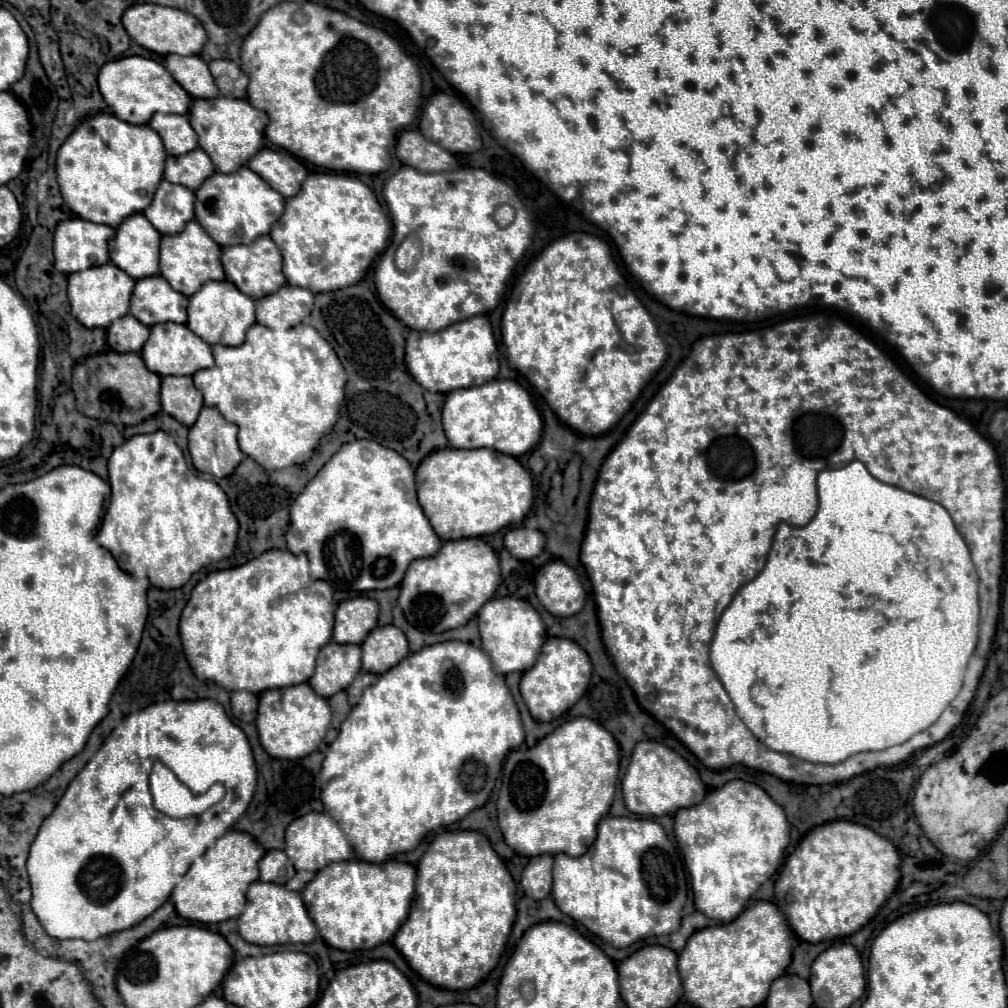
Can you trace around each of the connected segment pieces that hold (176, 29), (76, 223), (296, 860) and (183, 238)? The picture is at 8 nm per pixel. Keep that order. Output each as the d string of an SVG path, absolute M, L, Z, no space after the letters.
M150 3L132 5L126 9L126 13L122 17L122 25L128 31L128 35L132 37L132 41L136 41L138 45L142 45L148 51L154 51L158 55L200 53L206 43L206 31L204 31L202 23L194 15L174 9L174 7L150 5Z
M80 217L60 221L54 231L54 267L62 273L76 273L108 263L106 245L114 229Z
M308 813L298 819L294 819L286 827L286 855L290 857L296 871L318 871L334 861L344 861L352 857L350 843L340 827L338 821L334 821L328 813Z
M188 221L186 229L176 235L162 235L160 241L160 275L170 283L172 289L190 297L206 281L222 281L224 269L220 263L220 245L214 243L198 221Z

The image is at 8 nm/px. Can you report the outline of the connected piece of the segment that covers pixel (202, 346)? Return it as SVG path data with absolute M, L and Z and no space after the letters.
M158 323L150 327L150 339L142 347L142 359L152 373L164 375L194 375L198 369L212 367L212 349L200 337L196 337L186 325L178 323Z

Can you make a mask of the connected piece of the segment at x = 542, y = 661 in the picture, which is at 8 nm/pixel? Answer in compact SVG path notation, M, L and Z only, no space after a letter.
M548 637L546 643L542 645L542 651L534 667L522 673L520 693L536 721L552 721L566 713L582 697L586 685L590 683L590 675L592 675L590 657L576 641L564 637Z

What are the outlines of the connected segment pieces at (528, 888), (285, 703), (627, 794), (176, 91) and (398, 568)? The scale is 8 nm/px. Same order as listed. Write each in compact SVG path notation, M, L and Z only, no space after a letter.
M538 855L528 861L528 865L522 871L522 889L528 897L540 901L550 895L552 885L552 855Z
M308 683L266 689L260 693L256 727L260 735L260 743L270 757L278 759L300 759L310 755L318 743L324 739L330 727L330 707L324 697L318 697Z
M640 741L630 757L630 765L622 777L622 795L624 795L624 803L626 807L636 813L636 815L648 815L648 817L660 817L660 815L674 815L678 809L682 807L690 807L696 805L698 801L702 801L702 797L706 795L706 785L700 781L698 771L678 753L674 753L672 749L668 749L662 743L656 741Z
M122 57L106 63L98 73L98 87L104 101L114 115L126 123L144 125L154 113L178 113L186 115L192 97L180 87L180 83L166 71L166 67L146 57Z
M356 439L342 445L342 449L330 457L316 477L308 481L292 503L286 543L292 553L308 555L312 579L324 579L338 591L390 589L402 581L410 561L418 557L432 557L442 545L418 505L412 465L394 449L370 439Z

